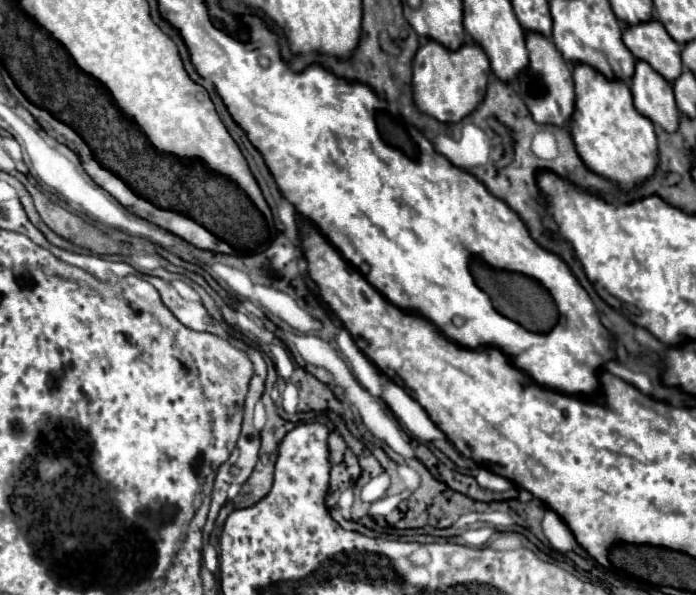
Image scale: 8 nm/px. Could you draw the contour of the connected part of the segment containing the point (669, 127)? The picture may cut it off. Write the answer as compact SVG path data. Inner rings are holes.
M637 60L635 64L631 92L635 108L643 116L647 116L667 132L677 130L679 110L673 98L671 82L667 82L659 72L655 72L645 60Z

